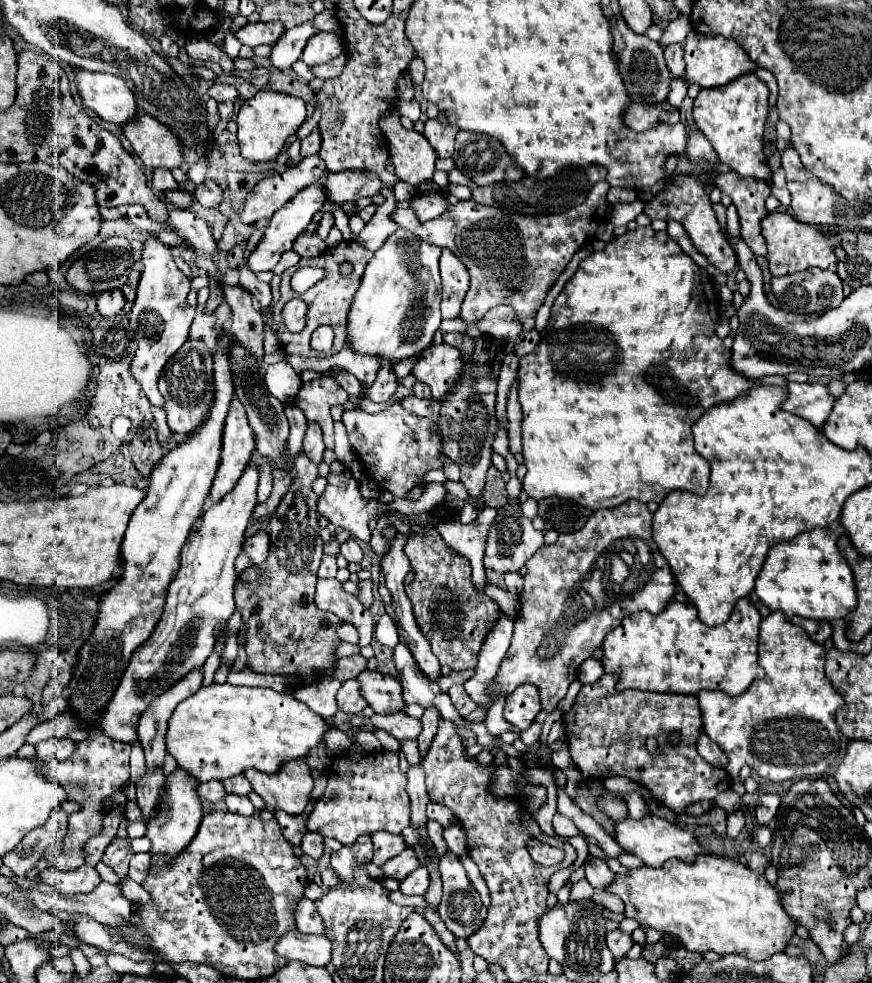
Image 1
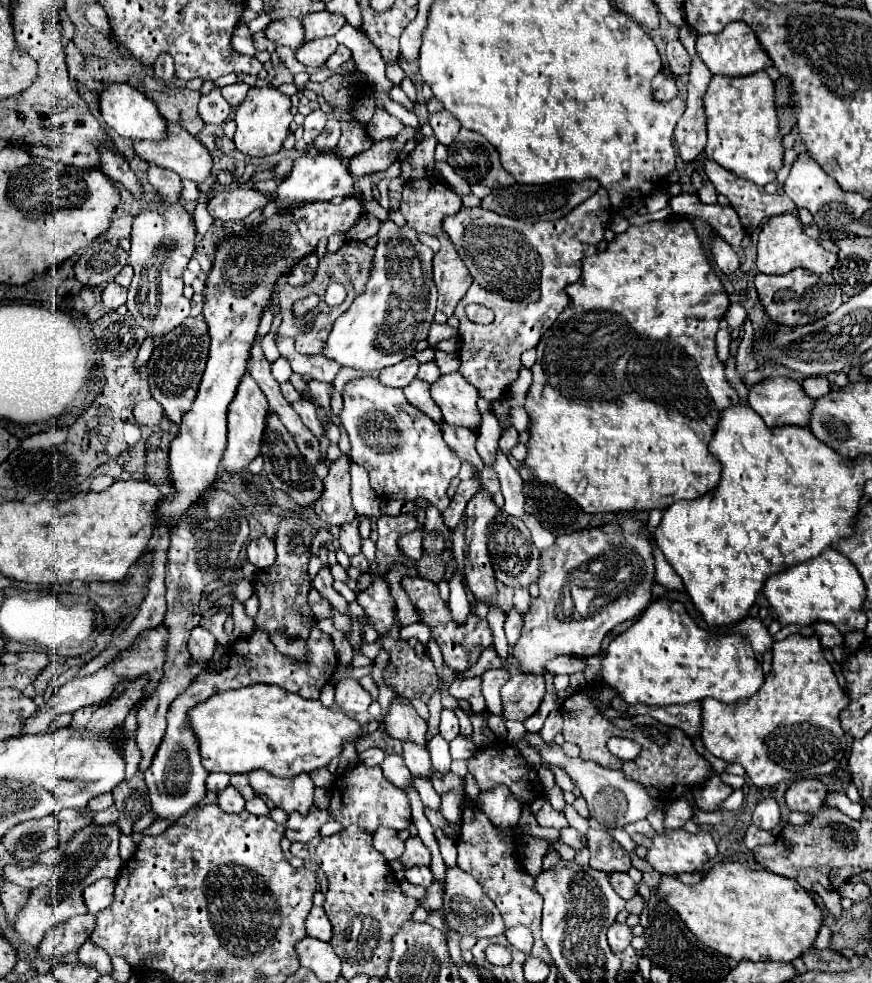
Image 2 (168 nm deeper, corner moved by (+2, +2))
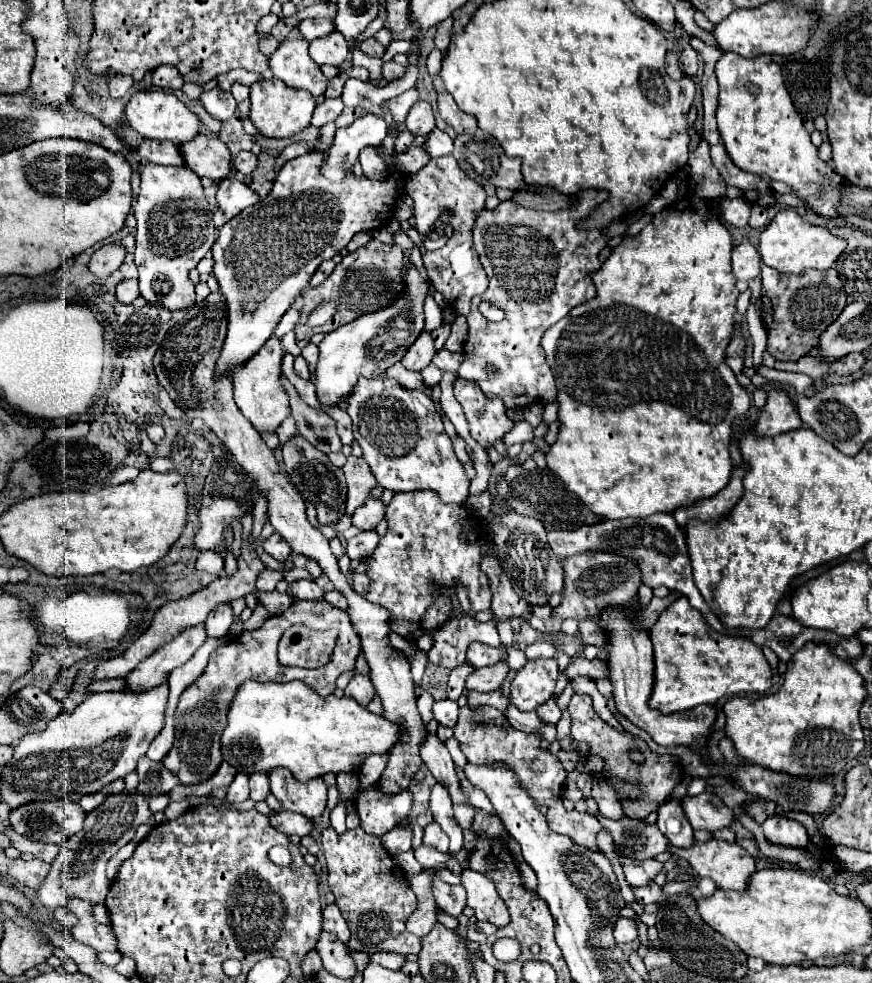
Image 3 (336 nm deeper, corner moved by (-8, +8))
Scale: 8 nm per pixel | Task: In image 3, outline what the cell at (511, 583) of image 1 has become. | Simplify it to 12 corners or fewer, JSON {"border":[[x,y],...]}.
{"border":[[532,606],[530,624],[552,634],[560,630],[560,620],[550,616],[552,606]]}

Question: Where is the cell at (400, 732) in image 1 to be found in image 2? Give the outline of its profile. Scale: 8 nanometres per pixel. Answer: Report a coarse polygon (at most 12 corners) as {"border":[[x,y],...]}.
{"border":[[402,742],[412,774],[430,776],[430,754],[414,742]]}

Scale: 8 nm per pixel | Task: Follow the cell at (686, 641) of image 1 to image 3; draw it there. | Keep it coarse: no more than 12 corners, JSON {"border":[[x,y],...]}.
{"border":[[680,596],[652,626],[662,714],[768,692],[762,648]]}

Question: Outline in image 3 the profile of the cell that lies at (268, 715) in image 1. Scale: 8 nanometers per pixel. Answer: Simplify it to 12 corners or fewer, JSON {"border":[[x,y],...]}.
{"border":[[246,680],[222,754],[306,782],[390,754],[398,724],[302,682]]}

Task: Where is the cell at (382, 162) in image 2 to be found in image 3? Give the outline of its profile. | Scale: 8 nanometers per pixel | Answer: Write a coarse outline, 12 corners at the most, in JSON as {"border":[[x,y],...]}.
{"border":[[424,100],[412,106],[404,124],[416,136],[436,126],[432,106]]}

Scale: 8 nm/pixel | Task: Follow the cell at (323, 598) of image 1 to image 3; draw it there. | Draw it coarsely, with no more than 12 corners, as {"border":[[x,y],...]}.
{"border":[[296,580],[288,586],[294,600],[318,600],[324,590],[314,580]]}

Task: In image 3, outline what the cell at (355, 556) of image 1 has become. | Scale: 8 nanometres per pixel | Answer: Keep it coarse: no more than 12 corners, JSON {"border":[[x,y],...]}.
{"border":[[366,498],[352,524],[374,530],[384,516],[380,498]]}

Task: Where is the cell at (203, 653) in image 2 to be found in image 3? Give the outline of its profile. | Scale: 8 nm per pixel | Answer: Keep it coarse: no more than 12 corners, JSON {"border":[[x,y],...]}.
{"border":[[218,606],[206,618],[208,636],[224,638],[234,622],[232,606]]}

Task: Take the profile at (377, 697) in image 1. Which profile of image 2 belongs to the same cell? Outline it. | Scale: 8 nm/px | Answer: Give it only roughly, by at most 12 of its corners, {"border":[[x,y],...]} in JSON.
{"border":[[406,696],[390,702],[382,724],[390,736],[424,742],[426,722]]}

